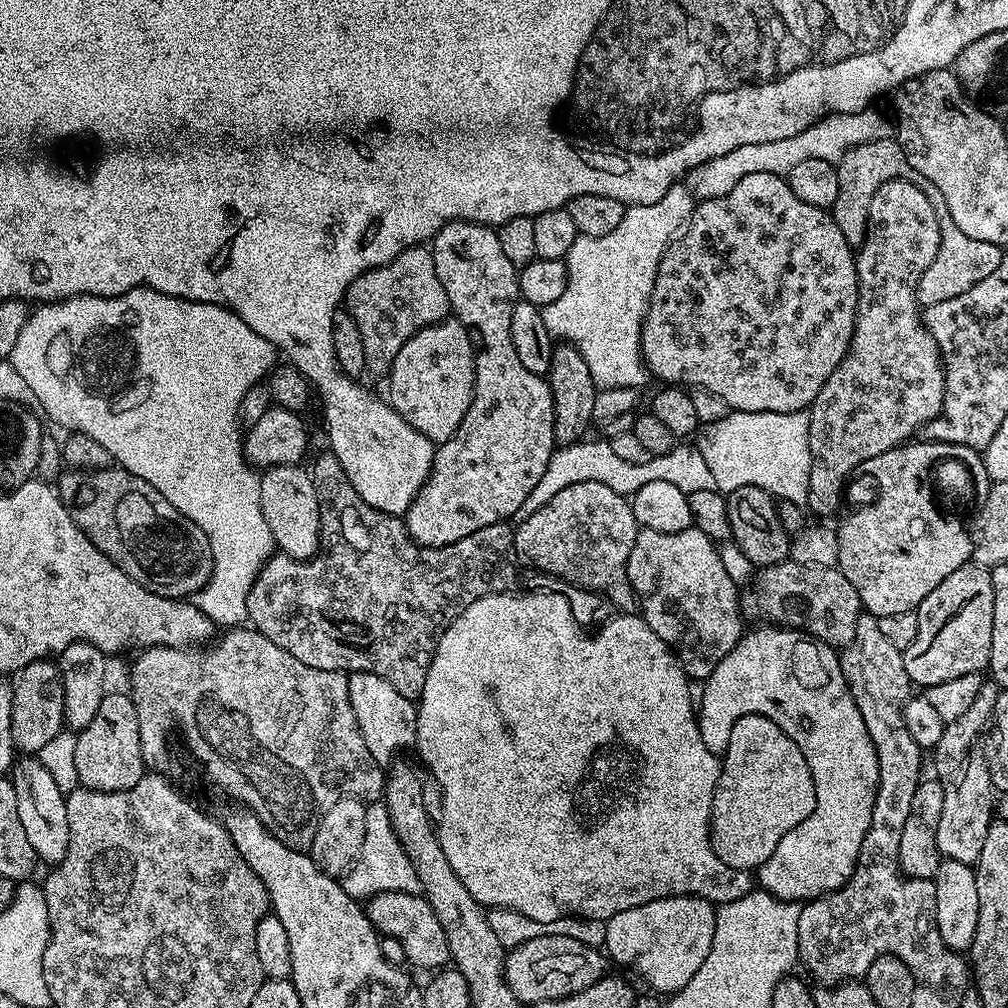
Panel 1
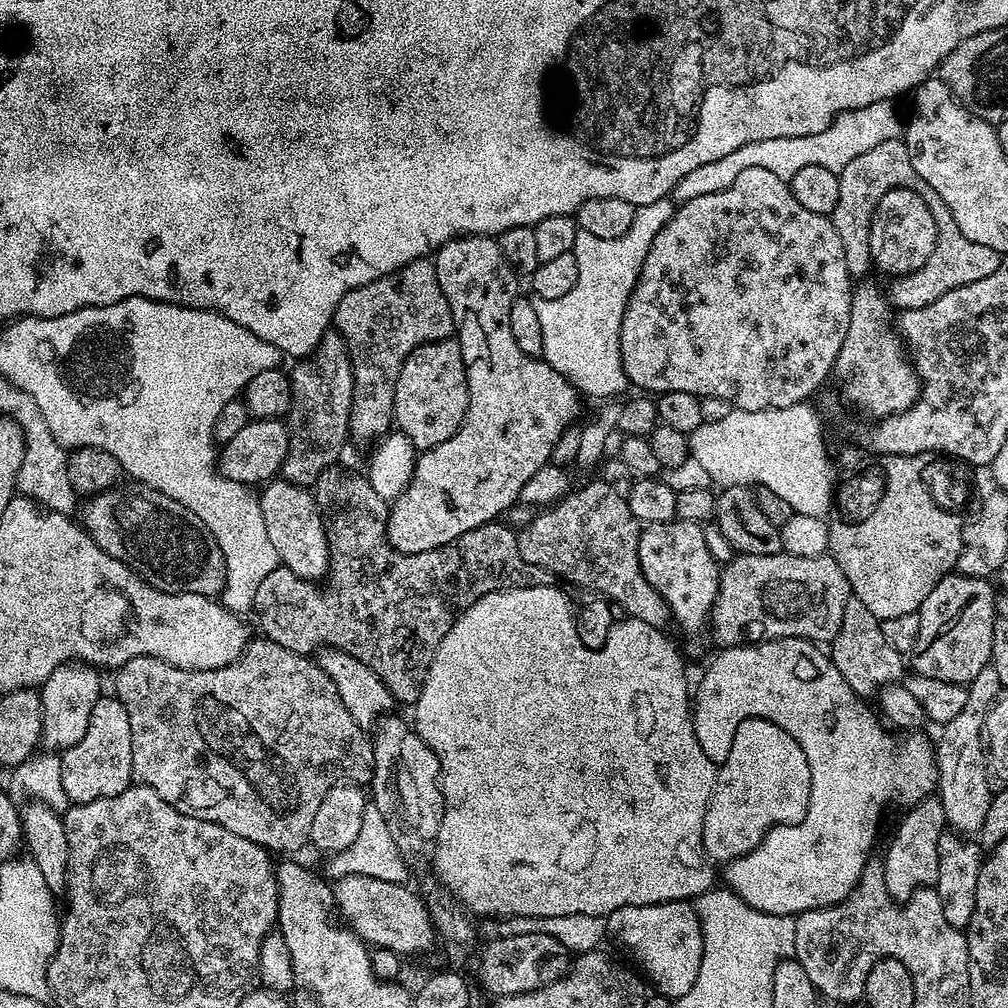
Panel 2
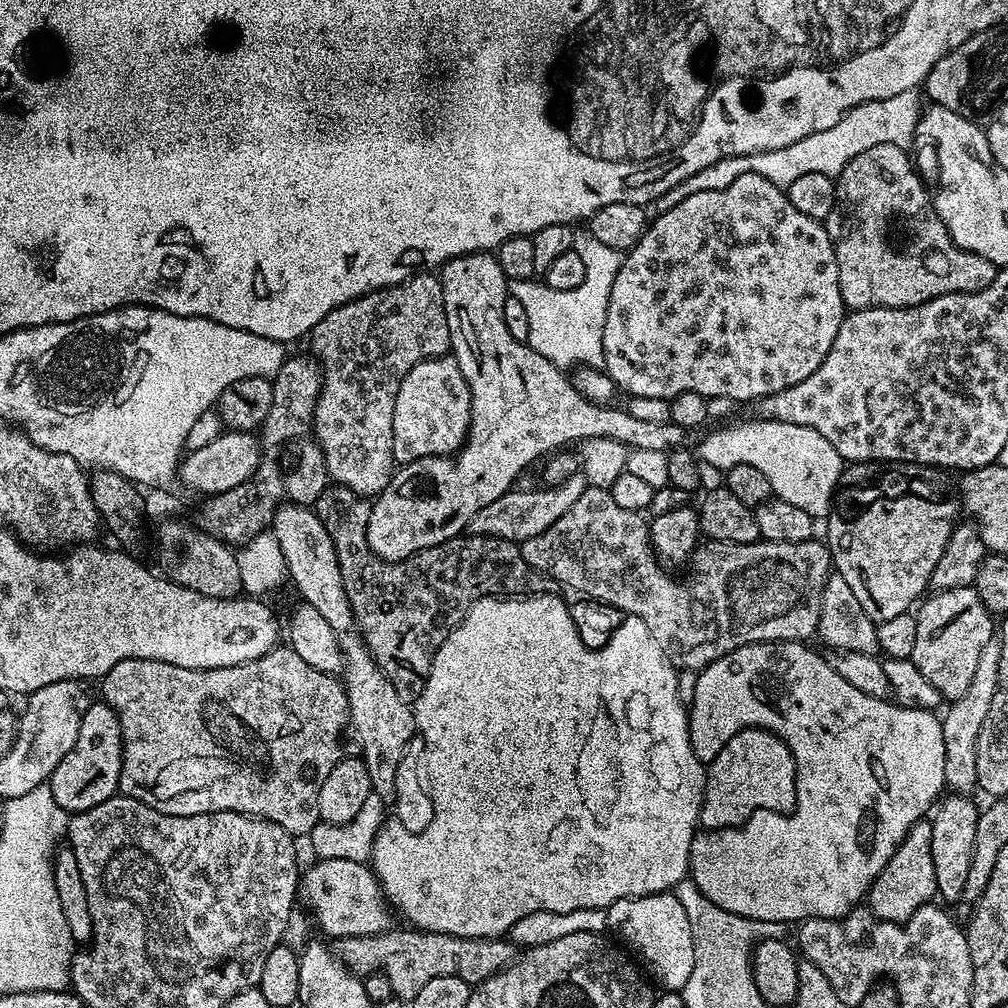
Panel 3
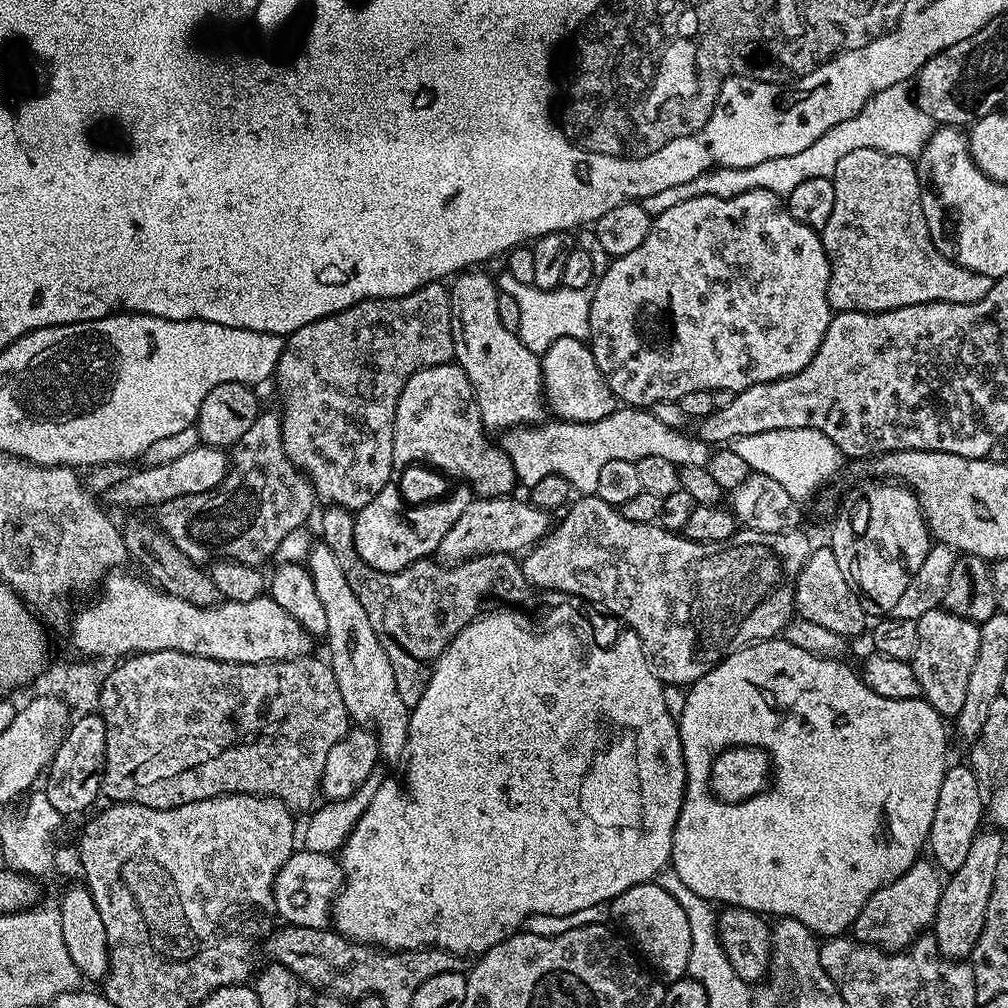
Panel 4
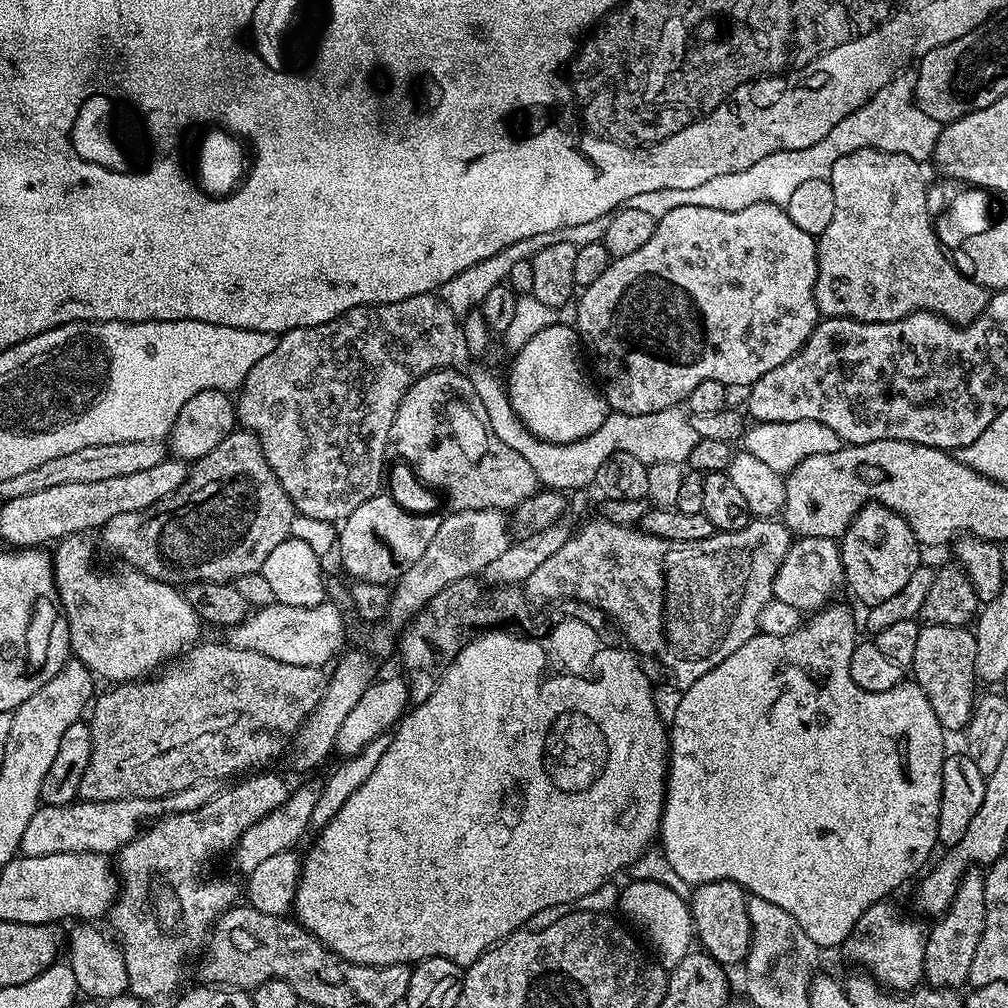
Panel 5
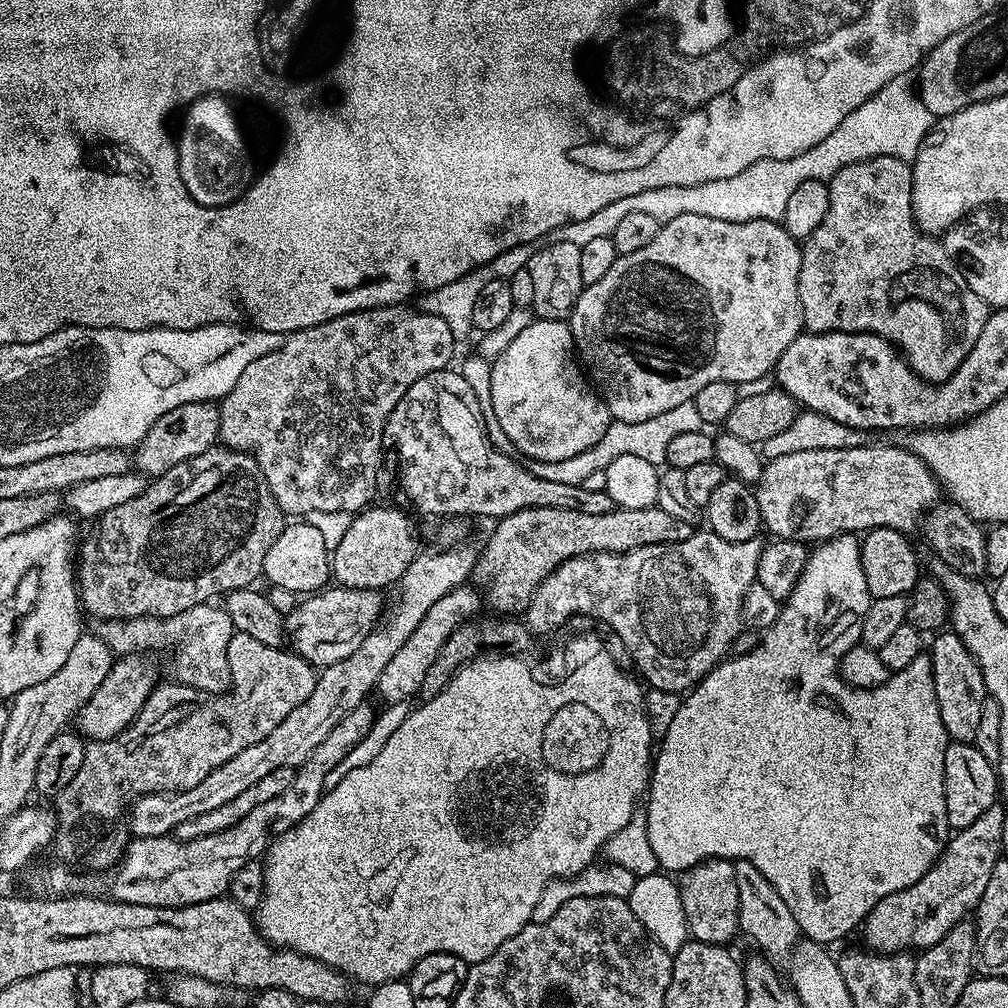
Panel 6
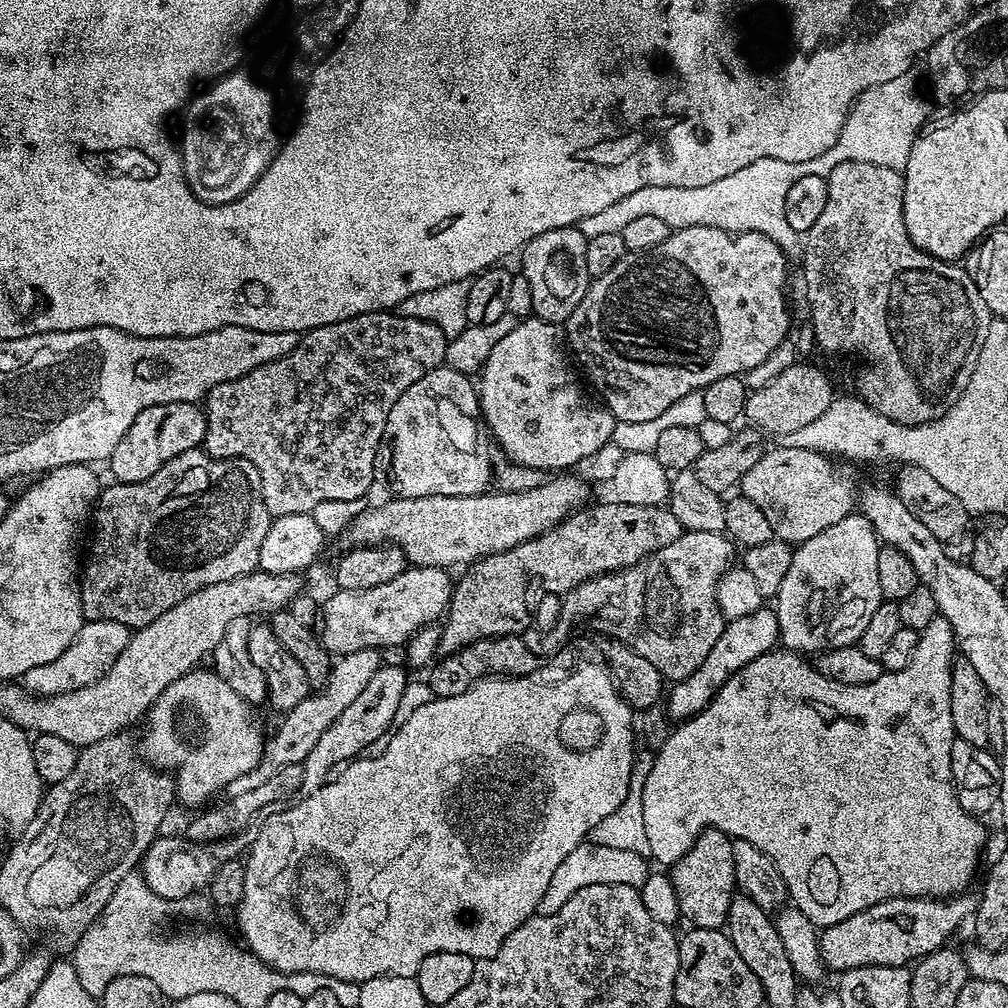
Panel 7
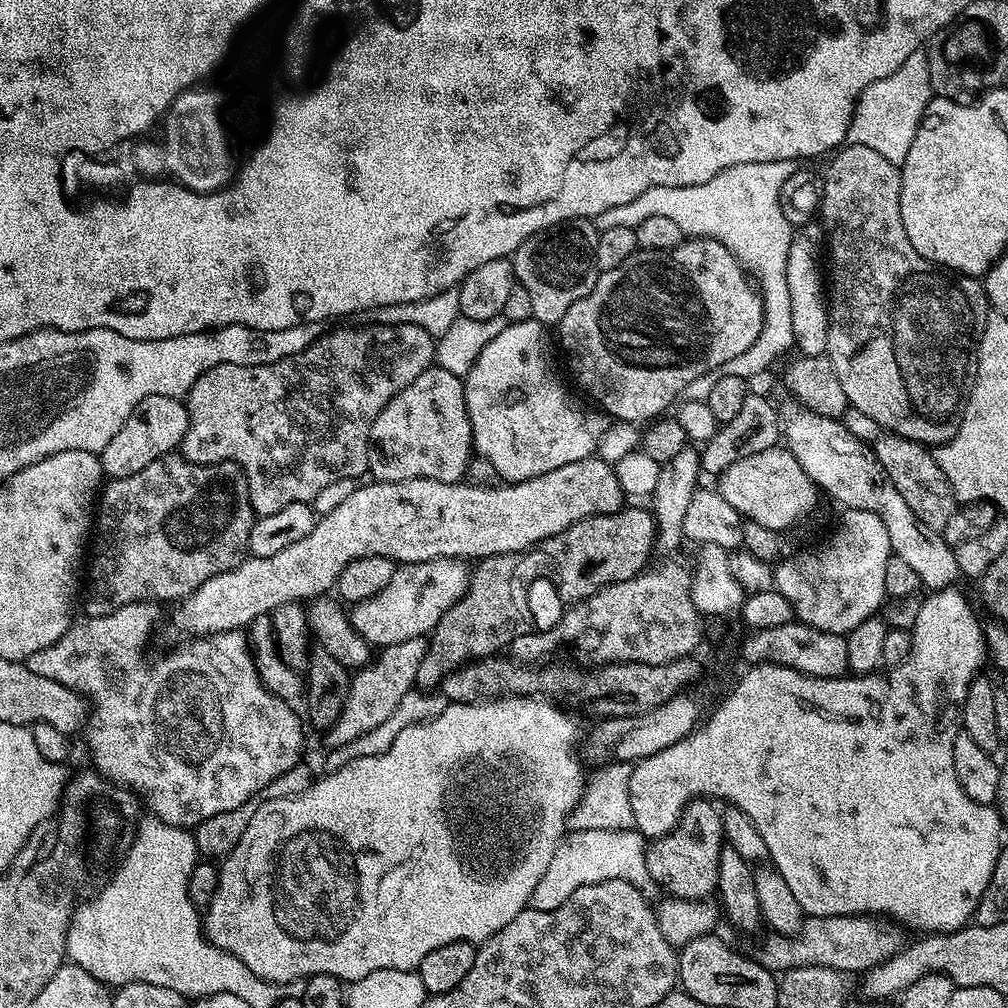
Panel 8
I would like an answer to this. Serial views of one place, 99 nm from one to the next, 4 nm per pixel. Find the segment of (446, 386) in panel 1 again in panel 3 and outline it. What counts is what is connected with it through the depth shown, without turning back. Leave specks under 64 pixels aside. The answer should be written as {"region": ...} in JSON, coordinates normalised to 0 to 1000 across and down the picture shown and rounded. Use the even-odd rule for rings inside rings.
{"region":[[[445,351],[415,359],[415,363],[399,375],[399,383],[395,383],[395,391],[391,395],[391,457],[400,462],[420,452],[449,451],[460,443],[467,422],[468,388],[462,375],[458,375],[458,367],[454,367],[452,354]]]}

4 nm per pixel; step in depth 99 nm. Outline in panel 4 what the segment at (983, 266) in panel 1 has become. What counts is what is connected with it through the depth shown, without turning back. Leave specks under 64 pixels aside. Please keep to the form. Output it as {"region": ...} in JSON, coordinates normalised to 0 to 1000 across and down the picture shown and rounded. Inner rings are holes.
{"region":[[[847,149],[839,153],[839,157],[831,157],[831,165],[823,177],[827,185],[827,212],[823,212],[823,220],[819,220],[819,224],[815,227],[821,263],[825,266],[825,275],[821,281],[821,299],[824,300],[829,310],[878,310],[895,304],[907,304],[928,298],[938,298],[943,302],[961,302],[970,300],[978,296],[978,292],[982,292],[986,281],[985,275],[955,266],[943,253],[936,254],[929,247],[929,242],[925,239],[925,230],[921,227],[921,214],[917,211],[917,198],[913,195],[913,175],[905,163],[908,162],[902,156],[879,153],[875,149]]]}

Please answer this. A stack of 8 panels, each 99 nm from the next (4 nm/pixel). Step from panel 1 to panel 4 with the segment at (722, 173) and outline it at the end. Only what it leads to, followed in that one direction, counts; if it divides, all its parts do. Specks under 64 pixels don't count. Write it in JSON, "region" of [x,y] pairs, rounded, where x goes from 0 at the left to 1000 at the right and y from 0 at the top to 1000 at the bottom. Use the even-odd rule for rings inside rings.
{"region":[[[896,79],[887,85],[879,85],[879,89],[868,91],[857,102],[855,109],[847,113],[847,117],[831,121],[831,125],[819,129],[815,137],[811,137],[805,145],[800,145],[800,149],[792,149],[792,153],[764,157],[760,161],[752,161],[752,165],[705,167],[702,171],[692,173],[692,177],[685,177],[685,181],[677,181],[677,185],[665,185],[665,188],[653,188],[653,192],[645,192],[637,201],[641,212],[650,216],[657,212],[657,208],[665,208],[665,204],[681,200],[681,196],[728,196],[744,188],[764,188],[769,194],[780,196],[784,188],[789,188],[794,182],[801,181],[803,177],[824,177],[831,165],[831,157],[839,157],[839,153],[847,149],[875,149],[879,153],[912,156],[921,144],[926,130],[926,119],[912,107],[906,84]]]}

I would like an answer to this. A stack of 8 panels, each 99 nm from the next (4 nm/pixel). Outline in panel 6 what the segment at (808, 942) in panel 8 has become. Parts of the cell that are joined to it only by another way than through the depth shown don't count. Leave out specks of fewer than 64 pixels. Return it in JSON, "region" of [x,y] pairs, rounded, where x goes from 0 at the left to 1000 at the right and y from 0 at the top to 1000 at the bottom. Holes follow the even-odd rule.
{"region":[[[989,796],[970,812],[970,815],[962,815],[962,819],[951,822],[939,834],[938,840],[933,846],[933,850],[925,857],[925,861],[907,879],[899,879],[899,883],[891,883],[887,887],[879,887],[863,903],[855,918],[857,933],[862,941],[867,944],[899,944],[902,942],[916,942],[935,935],[950,915],[954,915],[967,902],[968,896],[978,884],[978,878],[982,872],[982,866],[986,859],[994,851],[992,845],[998,841],[998,834],[994,831],[994,823],[998,820],[996,813],[995,797]]]}

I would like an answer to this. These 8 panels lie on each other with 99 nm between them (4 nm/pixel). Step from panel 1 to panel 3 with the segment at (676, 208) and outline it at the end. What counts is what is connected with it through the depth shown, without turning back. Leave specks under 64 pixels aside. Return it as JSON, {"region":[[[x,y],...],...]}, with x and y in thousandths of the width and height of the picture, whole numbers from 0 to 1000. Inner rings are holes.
{"region":[[[583,234],[581,240],[583,263],[581,280],[577,280],[577,284],[569,288],[550,288],[536,276],[504,280],[506,293],[514,296],[524,313],[526,331],[522,340],[557,367],[567,367],[572,363],[595,367],[599,363],[597,323],[601,323],[601,304],[605,300],[609,276],[613,276],[617,252],[605,248],[605,244],[593,240],[588,234]]]}

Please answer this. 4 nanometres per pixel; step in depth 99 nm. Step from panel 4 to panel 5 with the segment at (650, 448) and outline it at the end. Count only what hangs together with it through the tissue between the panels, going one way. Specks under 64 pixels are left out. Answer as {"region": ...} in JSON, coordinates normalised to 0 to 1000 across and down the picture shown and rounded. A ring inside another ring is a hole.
{"region":[[[482,365],[467,366],[465,373],[474,395],[478,398],[478,403],[482,403],[483,419],[490,427],[491,433],[497,435],[502,442],[518,450],[518,454],[529,463],[532,475],[539,483],[549,487],[568,488],[582,485],[590,479],[593,466],[587,464],[586,433],[583,432],[567,439],[546,439],[535,437],[514,415],[497,376],[495,378],[491,371]]]}

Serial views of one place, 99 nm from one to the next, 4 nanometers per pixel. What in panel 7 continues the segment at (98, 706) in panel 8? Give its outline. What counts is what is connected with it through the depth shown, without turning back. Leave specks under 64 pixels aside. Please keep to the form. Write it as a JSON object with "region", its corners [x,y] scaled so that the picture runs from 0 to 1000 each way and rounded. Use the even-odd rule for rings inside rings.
{"region":[[[88,615],[77,625],[73,637],[54,653],[54,657],[46,657],[46,661],[34,661],[34,665],[26,665],[22,672],[23,682],[38,690],[53,690],[65,688],[69,685],[77,685],[105,669],[109,661],[125,645],[129,625],[121,617],[108,615]],[[198,666],[186,667],[184,671],[165,681],[161,688],[157,688],[145,707],[147,719],[143,722],[143,731],[137,737],[137,745],[152,762],[158,762],[160,766],[173,771],[175,794],[178,797],[205,799],[213,786],[221,787],[226,778],[256,760],[262,744],[264,726],[258,723],[257,716],[250,711],[250,706],[246,703],[247,695],[237,690],[217,666]]]}

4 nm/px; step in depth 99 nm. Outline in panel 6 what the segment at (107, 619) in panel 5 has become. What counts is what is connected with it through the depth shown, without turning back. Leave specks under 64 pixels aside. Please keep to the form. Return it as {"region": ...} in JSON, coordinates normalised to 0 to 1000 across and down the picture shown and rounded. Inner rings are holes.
{"region":[[[209,598],[197,599],[166,613],[138,611],[132,615],[105,615],[96,618],[93,627],[119,653],[143,649],[139,647],[146,643],[159,643],[166,635],[171,639],[179,639],[171,655],[174,678],[186,679],[198,688],[217,688],[226,686],[230,674],[226,664],[226,638],[232,624],[221,602],[210,602]]]}

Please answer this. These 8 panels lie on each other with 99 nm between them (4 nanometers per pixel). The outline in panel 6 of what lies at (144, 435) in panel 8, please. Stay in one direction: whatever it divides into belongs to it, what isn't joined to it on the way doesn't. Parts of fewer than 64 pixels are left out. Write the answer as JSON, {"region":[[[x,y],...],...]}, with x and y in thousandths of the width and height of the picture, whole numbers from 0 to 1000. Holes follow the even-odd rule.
{"region":[[[204,397],[200,399],[185,399],[185,403],[177,403],[173,407],[169,407],[169,411],[161,411],[161,415],[157,415],[157,419],[153,419],[153,423],[149,423],[145,435],[141,435],[134,445],[133,456],[140,469],[148,470],[147,468],[151,468],[152,473],[160,472],[166,464],[177,462],[177,458],[185,458],[188,454],[200,450],[205,444],[211,443],[217,438],[217,435],[217,404],[213,400]]]}

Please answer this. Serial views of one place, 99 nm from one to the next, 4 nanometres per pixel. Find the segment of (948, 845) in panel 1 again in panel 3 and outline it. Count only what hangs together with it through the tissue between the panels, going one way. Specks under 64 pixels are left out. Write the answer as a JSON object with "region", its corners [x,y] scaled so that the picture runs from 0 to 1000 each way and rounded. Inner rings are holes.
{"region":[[[986,633],[974,641],[974,650],[970,652],[970,662],[966,664],[966,674],[958,688],[952,694],[945,694],[939,699],[940,707],[935,710],[935,732],[938,736],[938,772],[938,779],[945,787],[960,788],[968,782],[970,772],[970,748],[968,733],[974,724],[974,716],[978,716],[978,704],[982,704],[982,696],[986,696],[986,688],[992,686],[990,673],[990,637]]]}

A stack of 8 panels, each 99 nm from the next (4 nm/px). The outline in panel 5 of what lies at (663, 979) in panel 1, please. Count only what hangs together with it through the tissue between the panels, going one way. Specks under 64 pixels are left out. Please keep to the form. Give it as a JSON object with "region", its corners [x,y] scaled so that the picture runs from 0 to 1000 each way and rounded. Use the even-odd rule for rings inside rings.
{"region":[[[627,873],[615,881],[613,901],[614,904],[619,904],[618,912],[638,930],[641,937],[643,932],[642,939],[646,947],[661,962],[671,960],[673,954],[677,954],[677,950],[681,950],[688,943],[688,924],[684,894],[669,887],[665,879],[657,879],[657,875],[652,873]]]}

